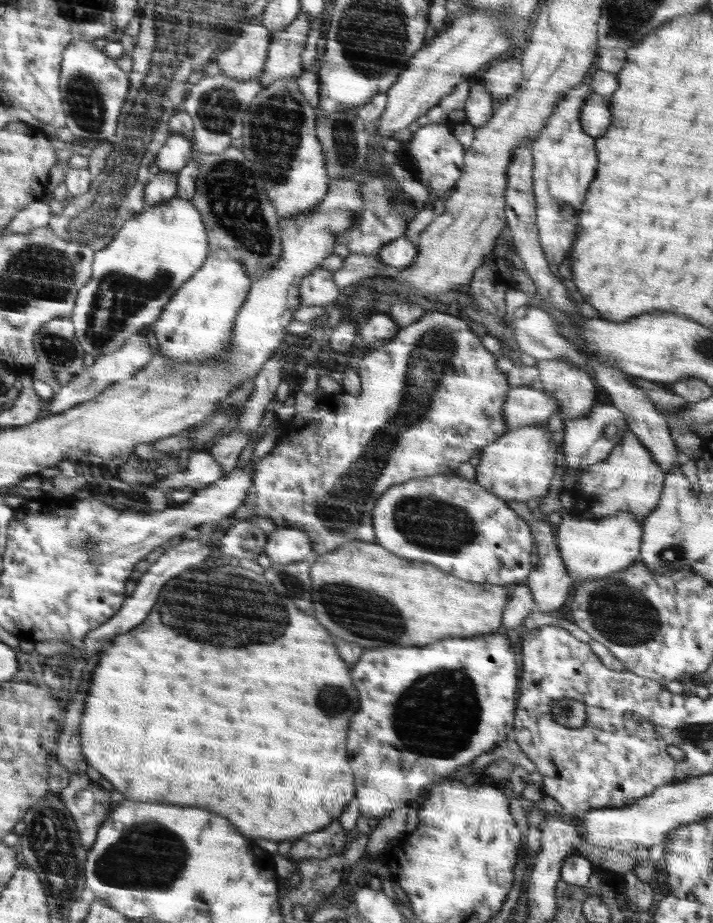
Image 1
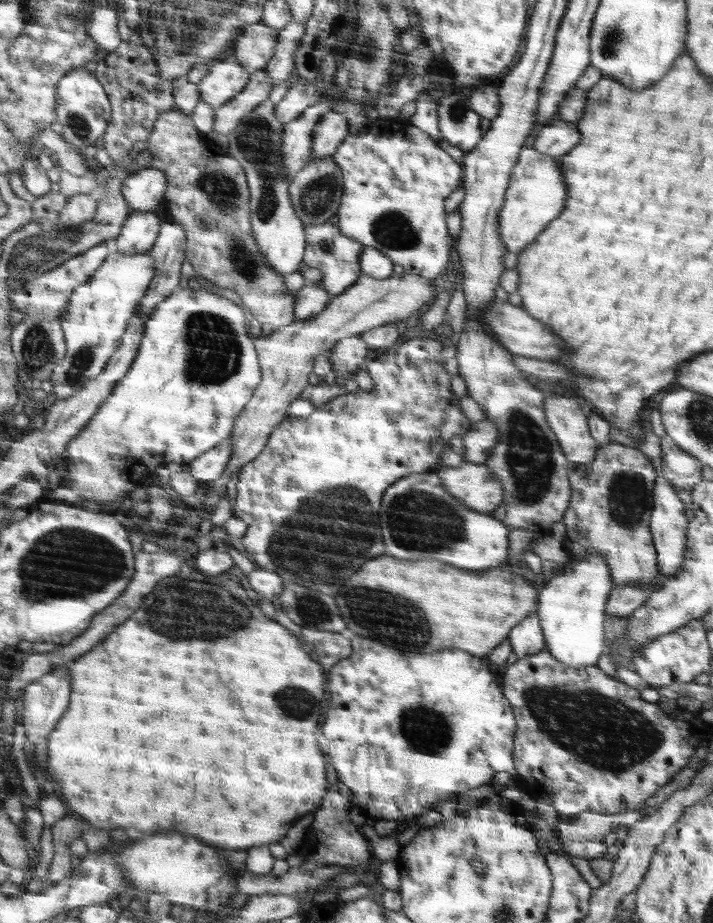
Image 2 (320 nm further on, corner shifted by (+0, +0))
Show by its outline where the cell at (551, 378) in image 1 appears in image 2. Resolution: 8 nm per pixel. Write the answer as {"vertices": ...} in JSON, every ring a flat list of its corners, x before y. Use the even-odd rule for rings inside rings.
{"vertices":[[572,395,546,397,543,403,547,423,556,435,558,444,561,446,565,457,572,464,572,467,592,462,600,446,597,440,594,440,590,435,586,407,582,407,578,403,578,398,572,397]]}

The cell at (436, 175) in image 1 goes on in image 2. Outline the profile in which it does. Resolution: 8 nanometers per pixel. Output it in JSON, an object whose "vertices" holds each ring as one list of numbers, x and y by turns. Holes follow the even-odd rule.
{"vertices":[[382,116,377,119,368,118,366,120,365,132,358,133,357,135,348,135,331,157,335,159,335,162,338,163,343,171,344,194,343,202,339,206,338,211,340,232,343,232,348,238,363,244,364,247,375,248,383,252,394,265,401,266,406,273,416,273,421,278,427,278,428,280,438,278,446,270,446,264,448,264,448,258,450,258,450,250,454,248,454,244,457,244,456,240,450,236,450,228,446,228,447,218,446,212,444,212,444,200,462,184,462,163,456,162,456,159,452,158,426,130,420,130,419,127,412,126,410,123,403,122,394,117,388,119]]}

